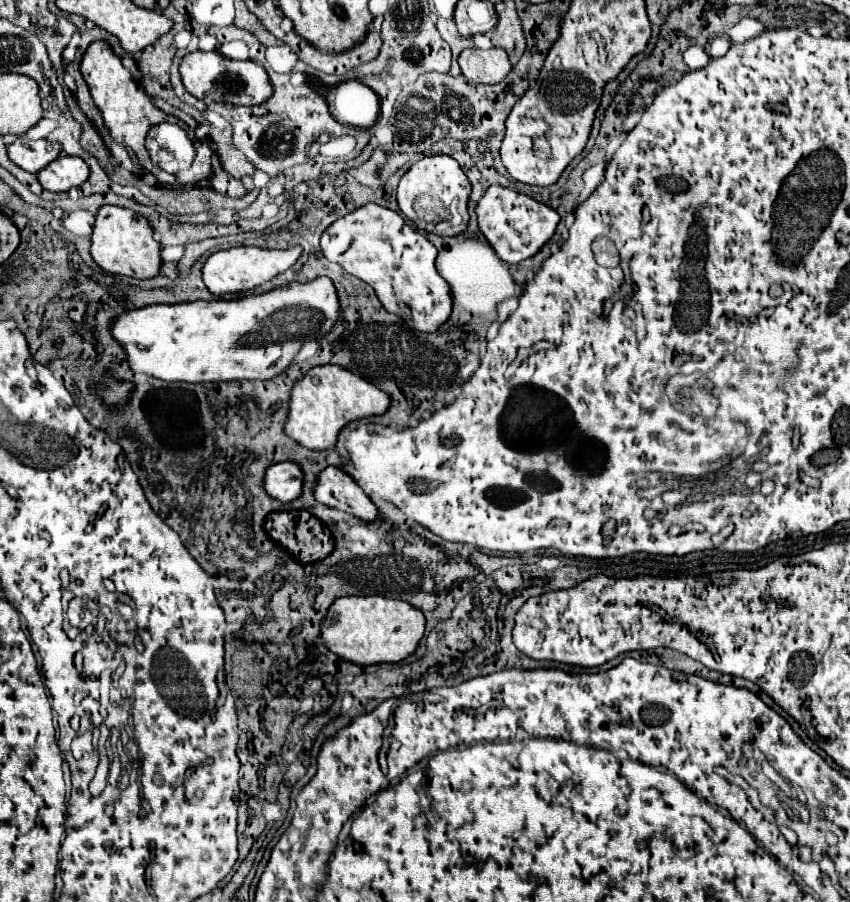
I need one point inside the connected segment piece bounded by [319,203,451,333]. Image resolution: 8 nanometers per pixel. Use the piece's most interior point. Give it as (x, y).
(373, 243)

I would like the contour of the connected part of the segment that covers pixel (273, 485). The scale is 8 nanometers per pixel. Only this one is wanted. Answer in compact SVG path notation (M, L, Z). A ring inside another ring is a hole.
M275 463L267 467L263 475L263 489L269 497L289 503L301 495L303 473L297 463Z

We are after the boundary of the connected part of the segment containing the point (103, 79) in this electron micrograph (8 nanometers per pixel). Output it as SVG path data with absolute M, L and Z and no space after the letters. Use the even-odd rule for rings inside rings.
M95 41L95 43L89 45L89 49L85 51L85 55L83 55L83 59L81 59L79 71L81 71L83 79L85 79L87 85L89 85L91 97L93 97L95 105L99 107L99 111L101 111L101 117L103 117L103 121L105 121L105 127L107 127L111 139L113 139L115 143L123 143L125 149L129 149L131 155L137 157L137 161L141 163L143 169L147 169L147 171L151 171L153 175L157 175L157 179L159 179L161 185L167 185L167 183L165 183L165 173L163 173L163 177L161 177L161 175L159 175L161 169L155 169L155 165L149 161L149 155L147 155L147 149L145 149L145 137L147 137L147 133L149 133L149 129L151 129L153 125L159 125L159 123L163 123L163 121L177 123L177 125L181 125L181 127L187 127L187 125L185 125L183 121L179 121L179 119L163 113L161 109L157 109L157 107L153 105L153 101L149 99L149 95L145 93L145 89L139 87L139 85L133 81L131 73L123 67L121 59L111 51L111 47L109 47L105 41Z

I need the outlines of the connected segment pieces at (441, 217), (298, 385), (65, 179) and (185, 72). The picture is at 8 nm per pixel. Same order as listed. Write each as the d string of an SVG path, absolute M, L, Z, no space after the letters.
M435 155L435 157L423 157L415 165L411 165L409 171L401 177L397 185L397 203L401 213L407 219L411 219L419 229L451 237L467 229L469 193L471 185L465 173L461 171L459 163L449 155Z
M317 365L305 377L295 381L289 399L289 415L285 421L285 435L307 449L329 449L337 441L337 433L351 421L381 415L389 407L389 395L367 383L363 377L339 367Z
M57 157L51 165L37 173L39 183L47 191L69 191L71 187L79 187L89 177L89 165L81 157Z
M217 51L187 53L181 59L179 75L181 75L185 89L203 101L215 101L215 103L223 101L231 105L259 105L267 101L267 97L271 97L273 93L269 75L263 69L263 65L255 61L233 61L233 59L223 57Z

